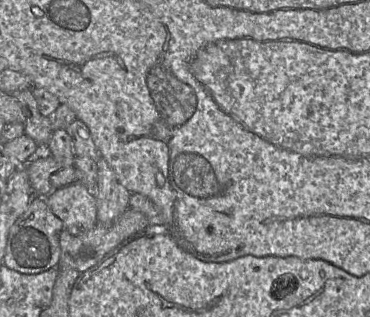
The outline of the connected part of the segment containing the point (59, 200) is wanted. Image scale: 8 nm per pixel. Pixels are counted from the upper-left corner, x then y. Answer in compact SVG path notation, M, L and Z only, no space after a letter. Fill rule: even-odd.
M81 182L61 187L45 198L51 211L62 221L63 229L79 236L97 224L93 191Z

